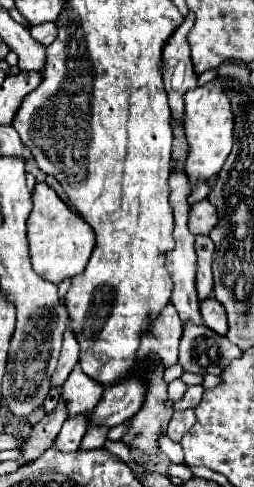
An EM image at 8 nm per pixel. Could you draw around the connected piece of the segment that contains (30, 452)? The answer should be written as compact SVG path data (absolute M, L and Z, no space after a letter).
M60 395L56 409L54 409L54 411L50 411L50 413L48 413L40 423L36 423L36 425L34 425L34 431L28 435L28 439L26 439L26 447L22 447L22 451L24 451L24 459L22 459L20 463L30 463L30 461L34 461L38 455L42 455L42 451L46 451L48 447L52 447L52 445L54 445L54 439L56 439L56 435L60 433L62 423L66 421L66 417L68 417L66 401L64 401L64 399L62 399L62 395Z

